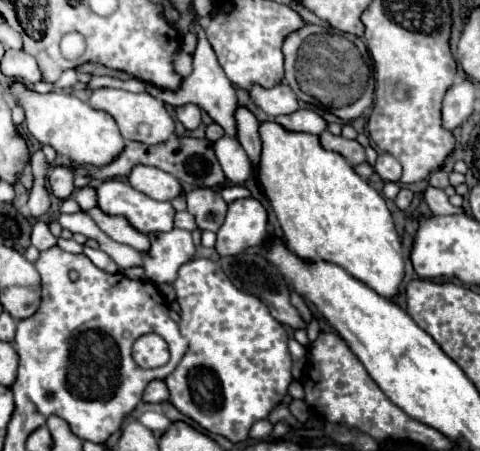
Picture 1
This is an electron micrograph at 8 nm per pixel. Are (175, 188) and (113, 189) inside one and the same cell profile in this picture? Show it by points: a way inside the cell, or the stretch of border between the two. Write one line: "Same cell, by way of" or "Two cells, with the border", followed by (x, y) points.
Two cells, with the border (126, 179), (132, 188), (143, 192), (146, 196), (154, 198), (154, 200), (171, 201)

